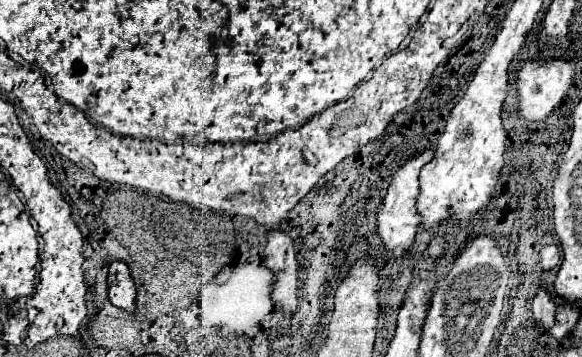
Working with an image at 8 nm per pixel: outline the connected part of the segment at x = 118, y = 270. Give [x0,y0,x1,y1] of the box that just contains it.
[108,262,136,314]

